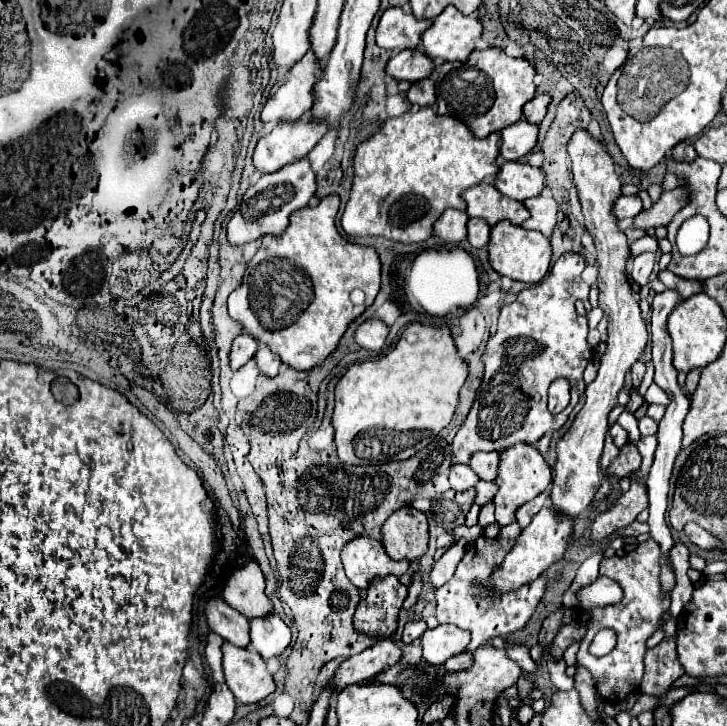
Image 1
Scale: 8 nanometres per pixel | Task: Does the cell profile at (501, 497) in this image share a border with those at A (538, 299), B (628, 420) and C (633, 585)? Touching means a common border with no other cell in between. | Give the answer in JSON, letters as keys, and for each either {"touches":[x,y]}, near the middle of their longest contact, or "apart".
{"A":{"touches":[517,442]},"B":"apart","C":"apart"}

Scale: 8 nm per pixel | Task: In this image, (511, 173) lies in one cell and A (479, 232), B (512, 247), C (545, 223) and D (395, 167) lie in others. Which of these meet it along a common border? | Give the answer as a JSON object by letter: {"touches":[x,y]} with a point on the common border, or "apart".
{"A":"apart","B":"apart","C":{"touches":[531,197]},"D":{"touches":[497,172]}}

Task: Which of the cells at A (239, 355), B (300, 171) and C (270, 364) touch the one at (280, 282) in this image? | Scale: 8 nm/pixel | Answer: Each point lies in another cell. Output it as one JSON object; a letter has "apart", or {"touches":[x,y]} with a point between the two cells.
{"A":{"touches":[251,336]},"B":{"touches":[288,226]},"C":{"touches":[272,352]}}

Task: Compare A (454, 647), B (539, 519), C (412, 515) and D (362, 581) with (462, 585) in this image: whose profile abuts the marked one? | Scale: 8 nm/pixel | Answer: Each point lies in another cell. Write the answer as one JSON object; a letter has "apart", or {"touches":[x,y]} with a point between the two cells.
{"A":{"touches":[460,629]},"B":{"touches":[496,566]},"C":"apart","D":"apart"}

